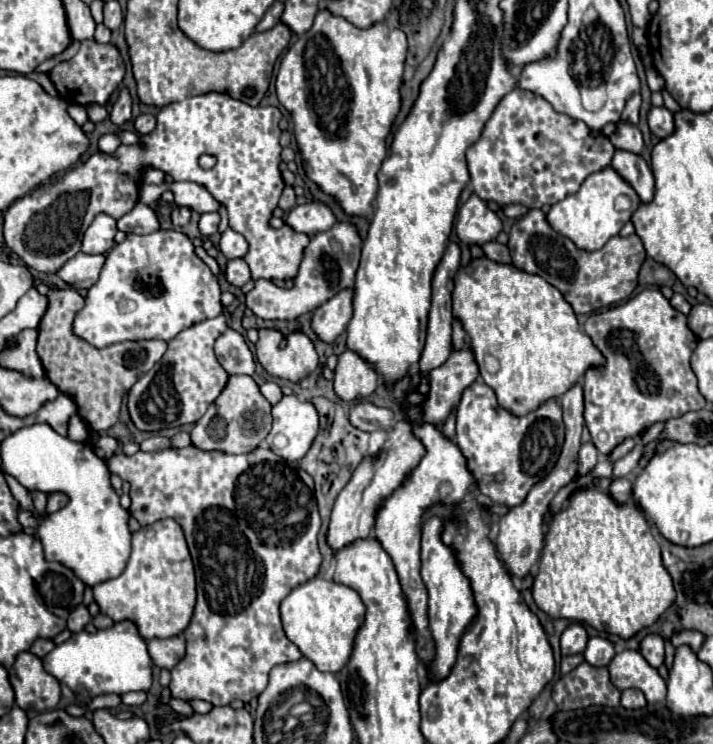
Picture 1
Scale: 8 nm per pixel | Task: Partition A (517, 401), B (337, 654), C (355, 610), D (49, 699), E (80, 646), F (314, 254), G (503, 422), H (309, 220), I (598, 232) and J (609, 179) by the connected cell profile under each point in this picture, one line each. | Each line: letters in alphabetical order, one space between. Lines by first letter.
A
B C
D
E
F
G
H
I J

